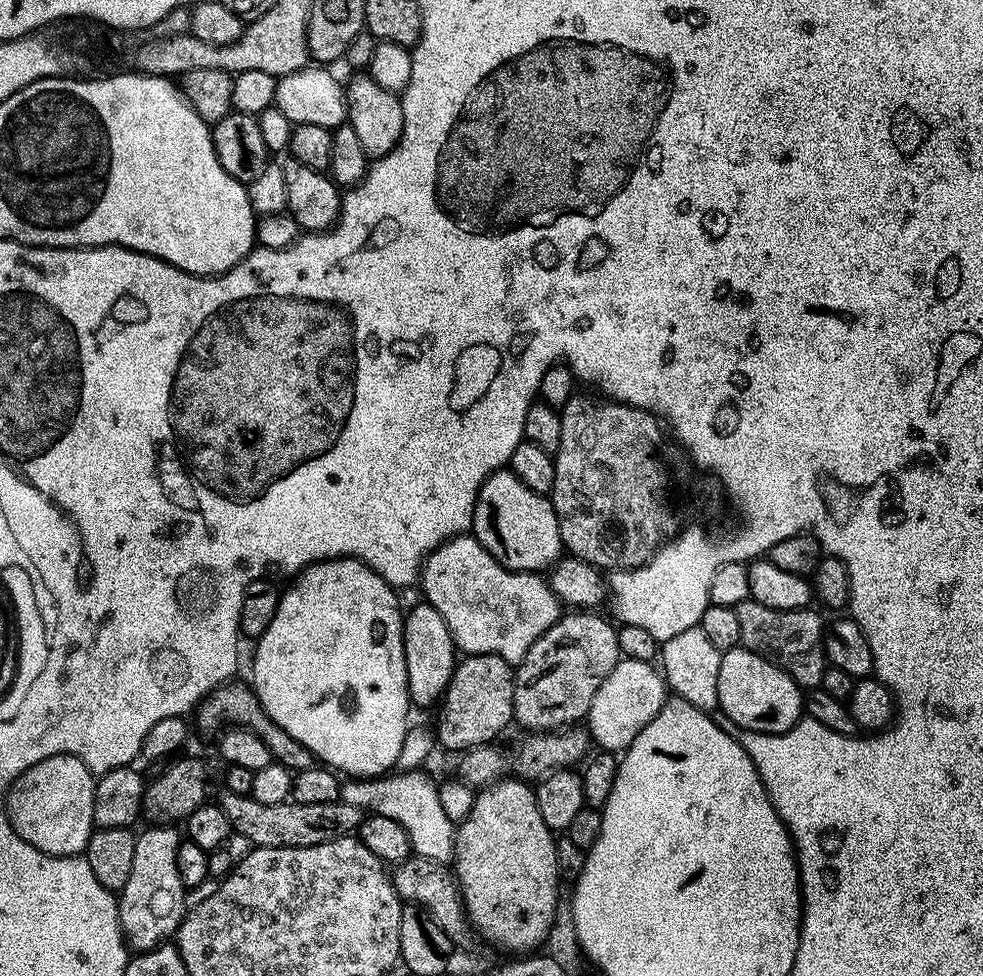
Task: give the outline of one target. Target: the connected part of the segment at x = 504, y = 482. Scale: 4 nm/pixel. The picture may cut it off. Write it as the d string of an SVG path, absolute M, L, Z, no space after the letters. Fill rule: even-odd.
M510 470L491 472L478 490L470 532L503 568L511 572L543 573L551 569L564 552L551 499L527 488Z

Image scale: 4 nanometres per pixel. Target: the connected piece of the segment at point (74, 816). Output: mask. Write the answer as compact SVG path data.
M51 756L30 766L13 782L6 797L8 821L22 838L51 856L78 856L87 849L94 825L97 777L77 756Z

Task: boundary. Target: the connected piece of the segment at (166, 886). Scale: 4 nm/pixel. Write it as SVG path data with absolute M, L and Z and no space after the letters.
M148 826L136 837L134 866L130 866L130 878L118 893L120 925L129 949L149 952L157 944L175 937L184 918L186 889L178 878L178 846L182 832L176 826Z

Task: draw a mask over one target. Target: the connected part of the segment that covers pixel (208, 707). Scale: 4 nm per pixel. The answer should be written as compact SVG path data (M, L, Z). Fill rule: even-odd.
M236 683L221 684L219 688L214 689L210 695L205 696L200 701L194 712L197 726L204 732L217 731L216 733L231 727L245 728L254 734L258 734L258 738L262 738L262 742L266 742L266 750L270 750L275 763L291 770L293 773L313 767L314 757L312 752L306 746L302 746L302 742L290 738L290 734L286 734L286 730L282 730L282 726L278 726L270 719L262 706L262 702L256 697L253 688L247 683Z

